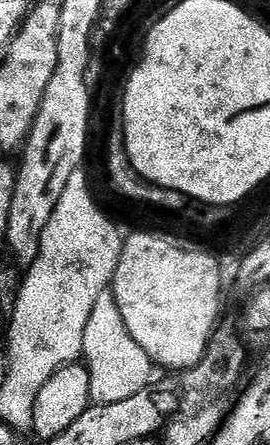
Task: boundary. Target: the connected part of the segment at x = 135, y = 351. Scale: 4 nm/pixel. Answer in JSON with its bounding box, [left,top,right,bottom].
[82,290,156,403]

